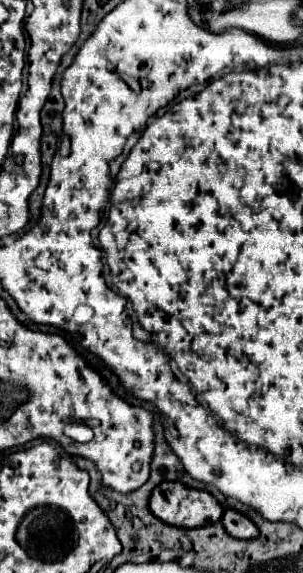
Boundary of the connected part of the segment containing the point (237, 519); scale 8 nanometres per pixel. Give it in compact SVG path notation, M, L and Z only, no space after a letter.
M225 510L223 518L221 518L221 524L223 524L223 528L227 528L227 534L231 534L237 540L257 538L255 524L235 510Z

